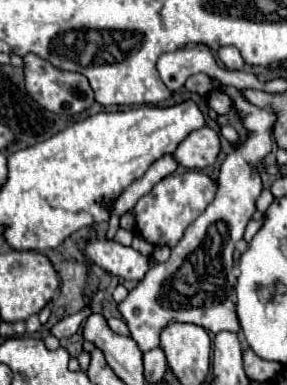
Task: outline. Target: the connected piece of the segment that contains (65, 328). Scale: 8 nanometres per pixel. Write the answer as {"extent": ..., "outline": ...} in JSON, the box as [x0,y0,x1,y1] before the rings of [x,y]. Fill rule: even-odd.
{"extent":[51,312,85,338],"outline":[[[83,312],[71,314],[71,316],[63,318],[63,320],[59,320],[59,322],[53,326],[51,334],[53,334],[53,336],[57,336],[57,338],[73,336],[73,334],[75,334],[75,332],[81,328],[81,322],[83,322],[83,320],[85,320],[85,314],[83,314]]]}

